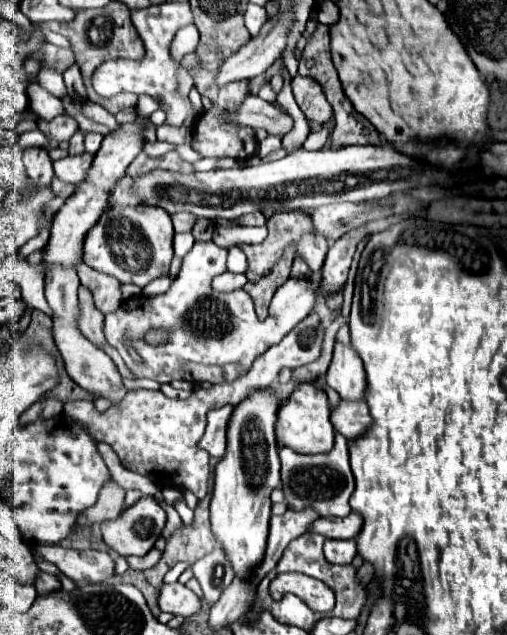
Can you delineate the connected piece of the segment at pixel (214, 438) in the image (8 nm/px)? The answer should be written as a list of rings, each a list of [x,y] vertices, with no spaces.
[[[222,406],[222,408],[210,410],[208,414],[208,426],[198,446],[204,448],[214,458],[222,458],[226,452],[226,422],[230,422],[232,410],[234,406]]]

